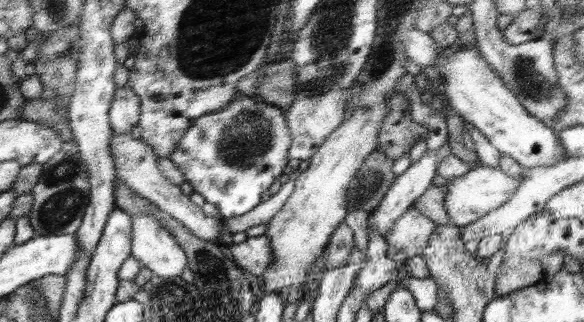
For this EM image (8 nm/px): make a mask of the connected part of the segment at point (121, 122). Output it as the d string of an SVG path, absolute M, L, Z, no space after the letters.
M127 86L115 92L114 102L110 109L110 123L114 134L128 136L138 126L140 97Z

